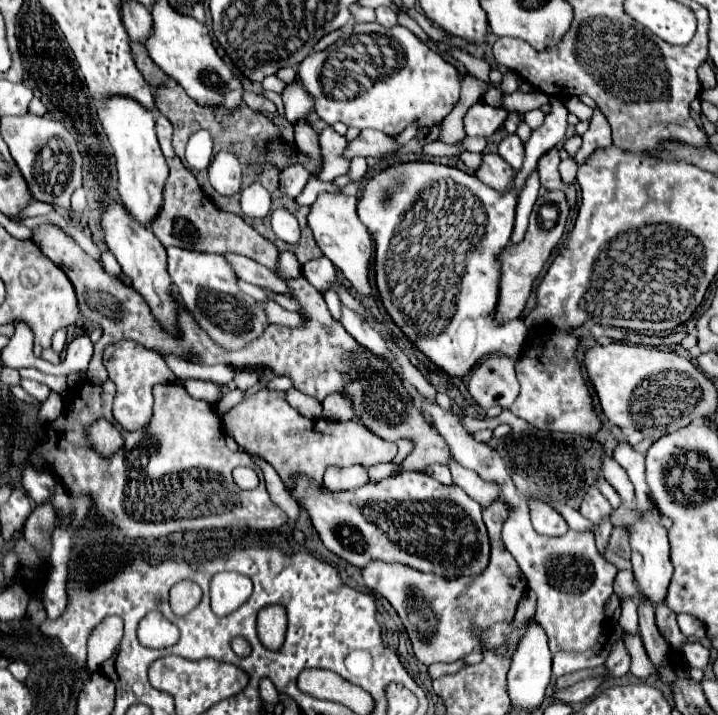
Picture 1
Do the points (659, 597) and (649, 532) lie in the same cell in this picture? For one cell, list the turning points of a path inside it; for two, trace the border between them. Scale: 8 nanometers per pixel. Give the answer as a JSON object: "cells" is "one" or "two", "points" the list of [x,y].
{"cells":"one","points":[[654,546]]}

